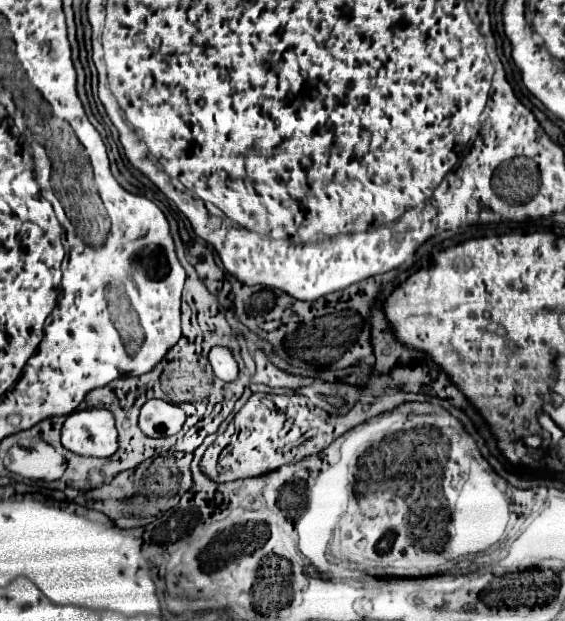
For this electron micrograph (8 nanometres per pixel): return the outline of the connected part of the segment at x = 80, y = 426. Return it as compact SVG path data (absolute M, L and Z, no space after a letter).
M108 409L74 411L62 427L62 445L78 455L112 457L118 451L118 433Z

